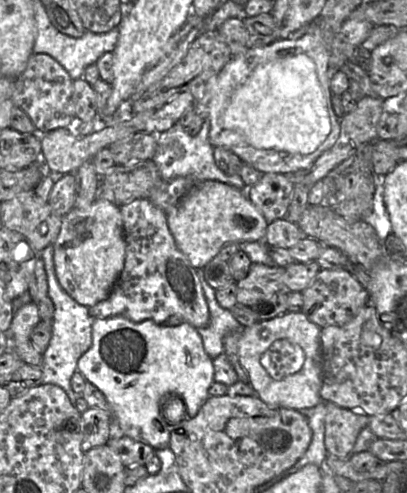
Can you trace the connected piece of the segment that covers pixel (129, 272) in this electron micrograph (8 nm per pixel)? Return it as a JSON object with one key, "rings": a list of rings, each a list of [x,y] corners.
{"rings":[[[137,199],[120,206],[123,220],[124,240],[126,245],[123,270],[115,283],[109,297],[96,305],[89,307],[88,312],[94,319],[123,316],[133,322],[152,320],[162,324],[173,315],[183,318],[194,328],[208,325],[210,314],[196,269],[188,258],[177,248],[169,230],[167,214],[154,206],[148,199]]]}

